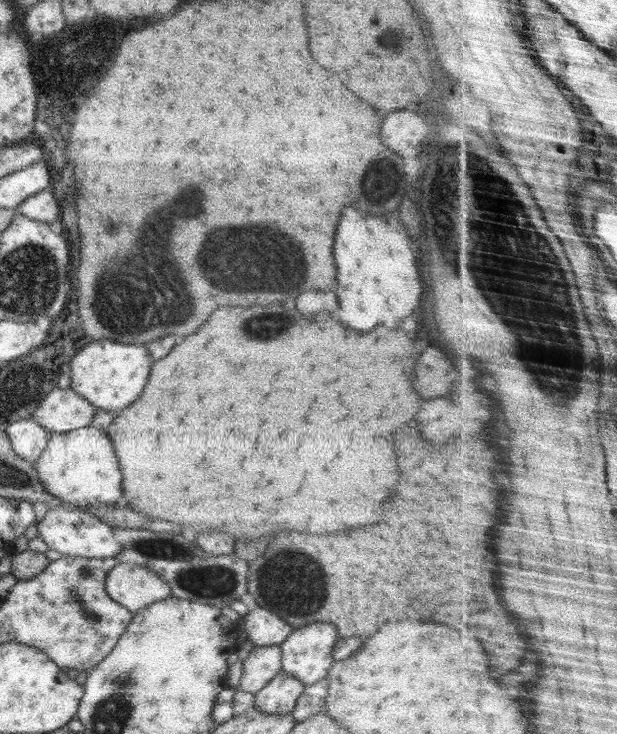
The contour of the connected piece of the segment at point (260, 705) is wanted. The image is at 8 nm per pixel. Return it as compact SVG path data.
M280 671L255 694L254 707L269 715L291 713L304 688L302 681Z

